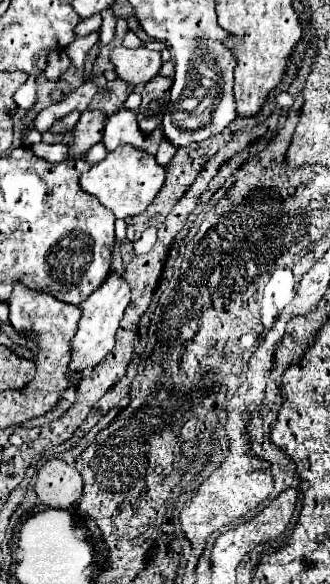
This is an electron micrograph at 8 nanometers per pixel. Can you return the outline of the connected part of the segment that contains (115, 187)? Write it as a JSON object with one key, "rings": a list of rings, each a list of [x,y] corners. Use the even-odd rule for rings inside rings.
{"rings":[[[119,146],[117,150],[109,152],[105,160],[97,162],[87,174],[81,176],[81,188],[87,194],[95,196],[105,208],[115,214],[115,218],[121,220],[143,214],[145,208],[153,202],[153,198],[159,194],[163,182],[165,168],[155,162],[155,156],[133,146]]]}

